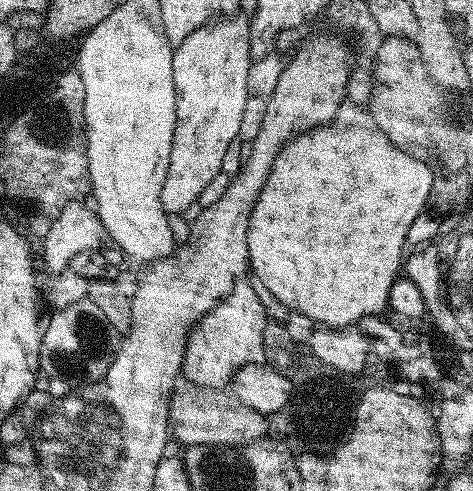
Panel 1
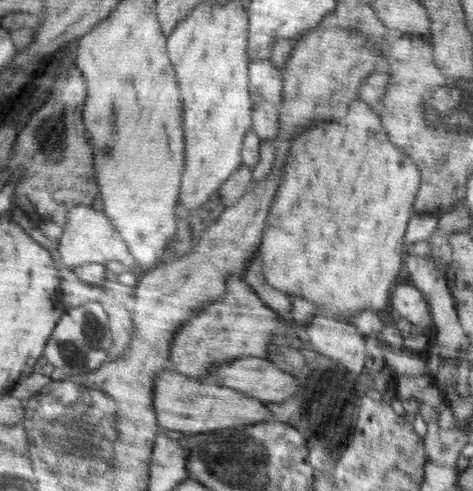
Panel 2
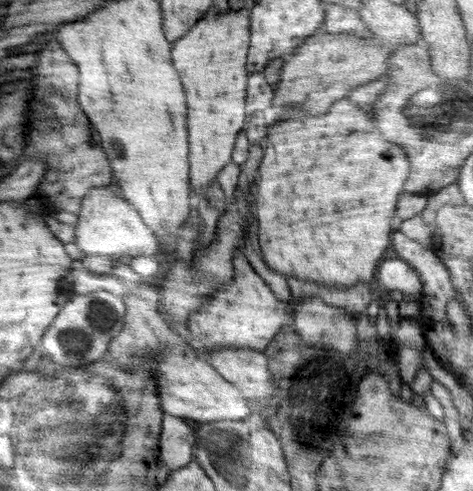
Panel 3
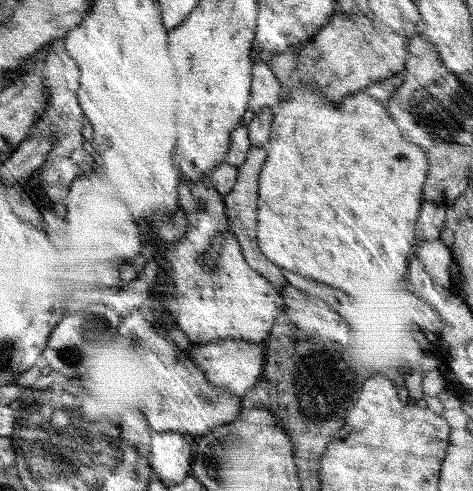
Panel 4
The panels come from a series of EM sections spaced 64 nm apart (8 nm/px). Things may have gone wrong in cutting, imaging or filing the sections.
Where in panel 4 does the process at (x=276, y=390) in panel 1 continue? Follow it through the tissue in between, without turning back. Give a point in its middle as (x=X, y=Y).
(x=239, y=368)

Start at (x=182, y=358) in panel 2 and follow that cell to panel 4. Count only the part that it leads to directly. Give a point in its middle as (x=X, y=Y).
(x=227, y=301)

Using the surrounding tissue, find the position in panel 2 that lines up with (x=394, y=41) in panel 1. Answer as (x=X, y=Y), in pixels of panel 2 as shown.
(x=406, y=44)

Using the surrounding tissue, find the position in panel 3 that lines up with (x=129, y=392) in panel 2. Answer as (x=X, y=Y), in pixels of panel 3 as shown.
(x=138, y=381)

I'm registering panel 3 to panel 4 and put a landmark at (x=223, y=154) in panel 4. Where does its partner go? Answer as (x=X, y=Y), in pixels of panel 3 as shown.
(x=227, y=153)

